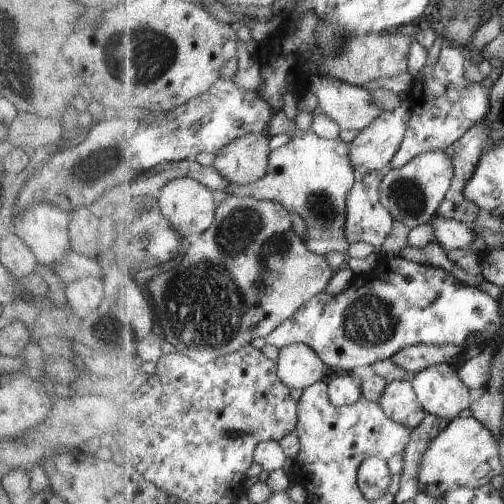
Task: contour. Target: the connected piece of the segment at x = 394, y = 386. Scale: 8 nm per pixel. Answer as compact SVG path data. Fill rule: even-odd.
M411 381L391 382L387 386L380 404L390 418L409 426L411 429L418 428L425 416L428 416Z

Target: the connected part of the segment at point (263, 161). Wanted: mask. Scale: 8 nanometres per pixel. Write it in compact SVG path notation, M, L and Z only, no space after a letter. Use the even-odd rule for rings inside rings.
M252 133L231 141L216 155L213 167L231 184L258 182L269 169L269 140L265 133Z

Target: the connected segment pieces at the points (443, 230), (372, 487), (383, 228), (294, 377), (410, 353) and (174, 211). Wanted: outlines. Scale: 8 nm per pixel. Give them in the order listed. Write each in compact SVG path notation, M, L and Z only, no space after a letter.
M435 216L431 221L433 221L436 231L436 241L447 252L454 249L466 250L476 242L476 233L472 230L470 224L459 223L439 216Z
M369 457L358 470L358 485L370 500L382 499L391 486L391 472L385 459Z
M376 171L357 180L347 198L346 238L350 245L368 243L381 248L396 222L380 200L385 172Z
M293 342L280 349L278 376L290 388L305 390L325 378L325 362L311 346Z
M419 344L401 350L391 360L397 366L401 366L401 368L413 372L413 374L417 374L431 366L451 362L459 354L463 354L463 351L466 351L466 348L455 346L455 344L447 344L447 346Z
M179 178L169 182L163 187L160 197L157 199L157 208L172 224L173 229L177 230L186 240L191 240L210 229L215 223L218 206L214 198L214 192L191 178Z

